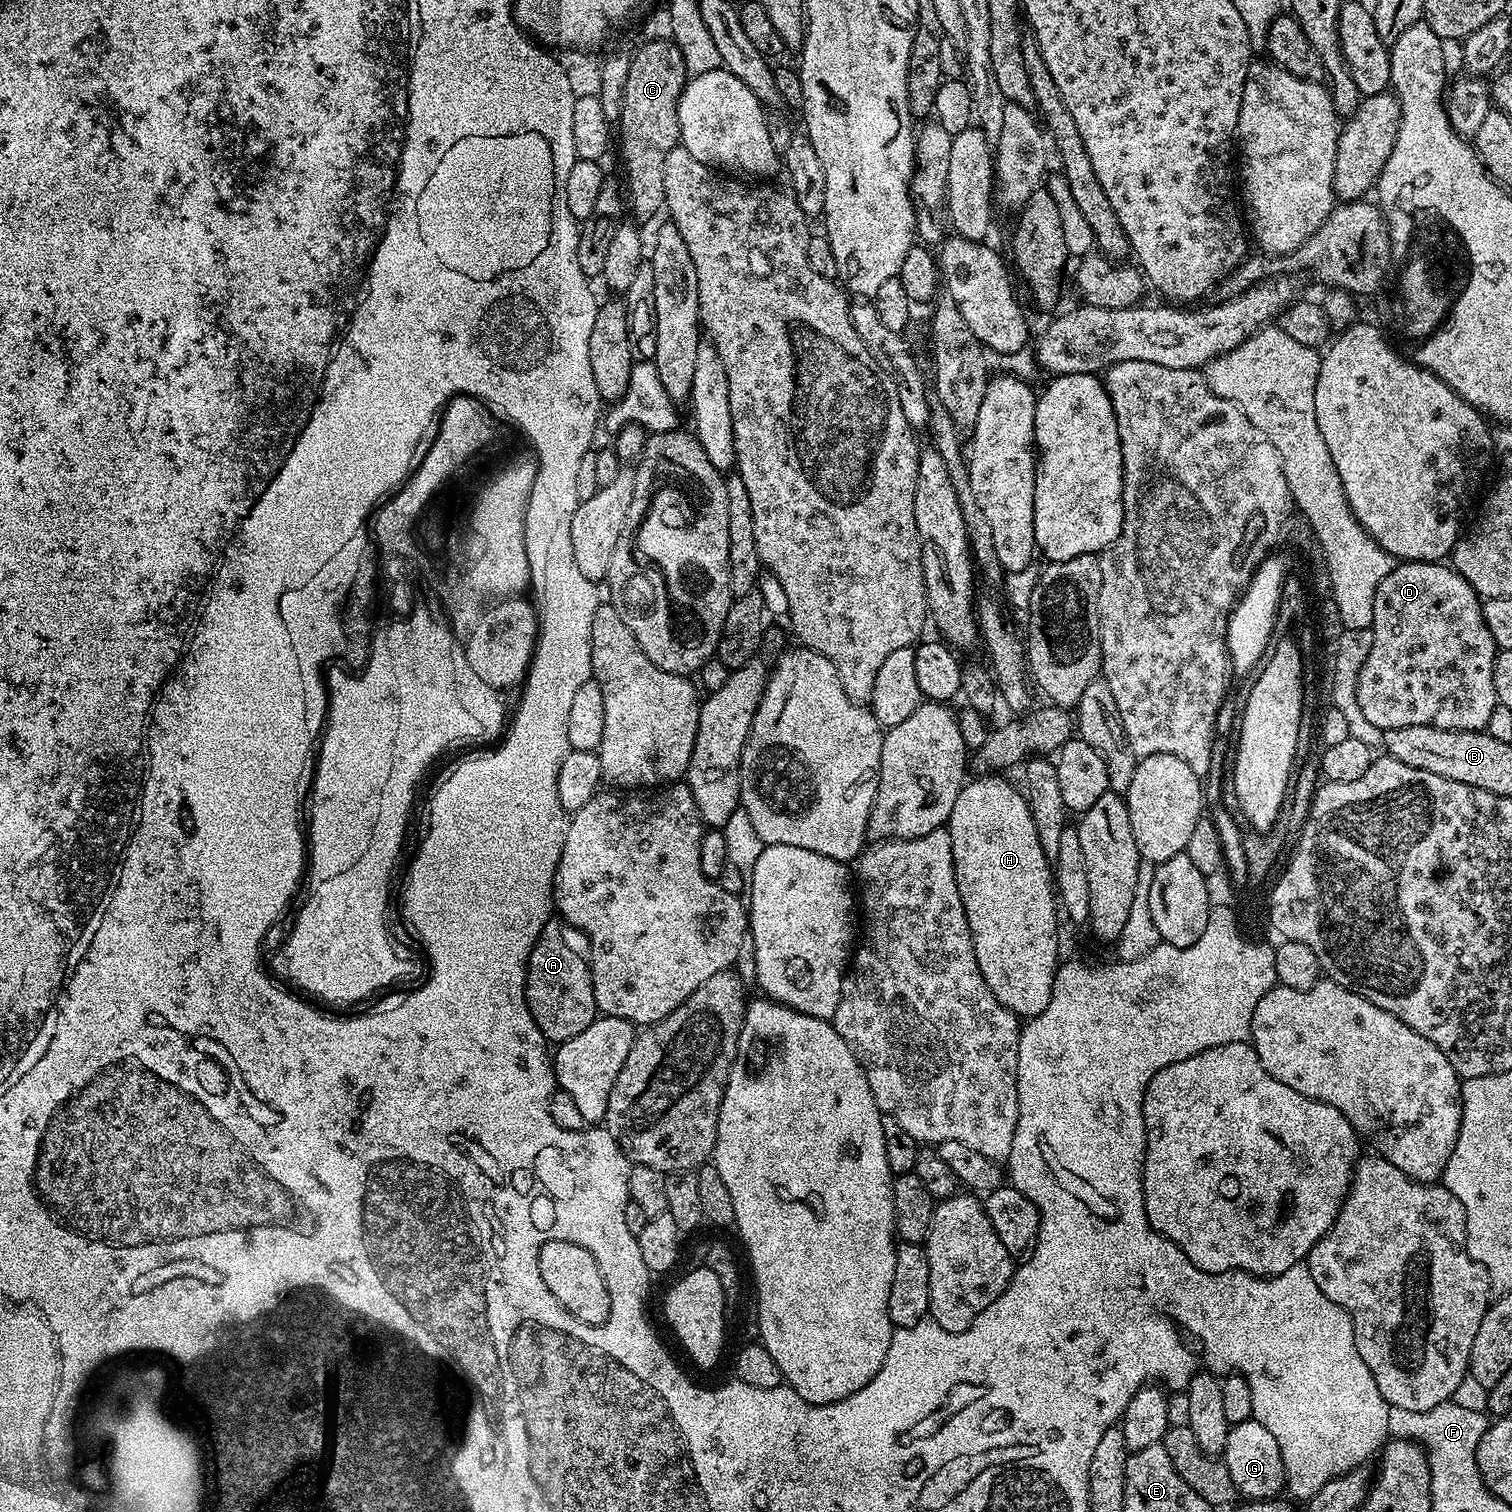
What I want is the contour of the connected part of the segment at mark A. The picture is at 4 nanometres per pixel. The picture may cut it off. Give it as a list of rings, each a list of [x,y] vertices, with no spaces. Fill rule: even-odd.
[[[548,919],[534,950],[530,950],[524,983],[528,1009],[538,1030],[542,1030],[545,1040],[556,1046],[565,1044],[570,1038],[578,1038],[586,1026],[598,1019],[589,957],[583,947],[575,948],[568,941],[567,934],[563,932],[565,928],[563,919]]]

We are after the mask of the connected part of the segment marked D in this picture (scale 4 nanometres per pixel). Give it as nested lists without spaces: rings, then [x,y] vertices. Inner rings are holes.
[[[1444,562],[1397,563],[1374,594],[1374,646],[1358,674],[1358,706],[1382,730],[1398,726],[1434,726],[1442,730],[1479,732],[1487,729],[1496,705],[1494,666],[1497,647],[1484,624],[1481,597],[1470,582]]]

